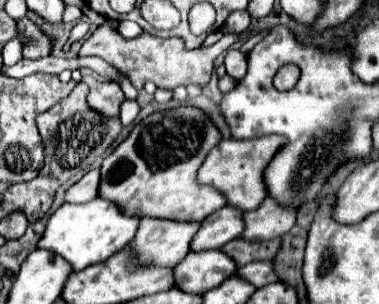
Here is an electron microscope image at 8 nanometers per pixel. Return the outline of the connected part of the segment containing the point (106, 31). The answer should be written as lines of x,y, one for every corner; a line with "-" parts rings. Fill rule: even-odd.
108,22
98,26
90,38
84,40
84,48
80,48
80,56
100,56
108,64
114,64
122,74
126,74
138,90
142,90
144,82
152,80
158,88
174,90
178,86
188,86
188,84
198,84
206,86
210,80
210,74
214,70
214,60
234,46
238,42
236,34
226,34
222,36
216,44
208,48
196,48
196,50
186,50
184,42
180,38
156,38
146,32
142,32
138,38
126,40
120,36
118,30
114,30

